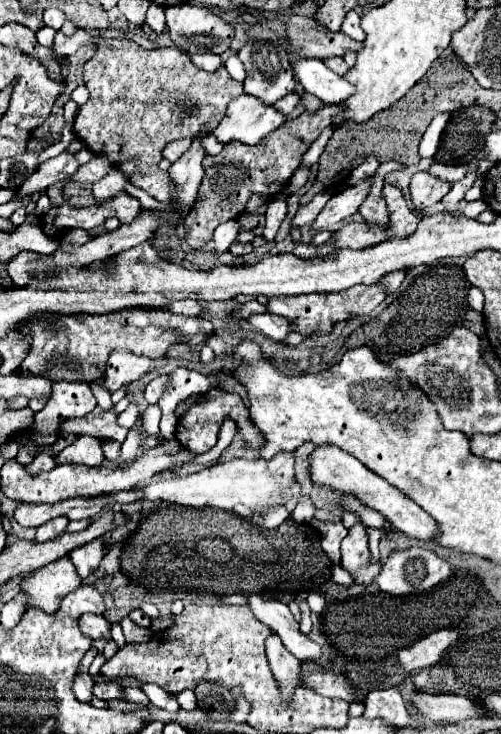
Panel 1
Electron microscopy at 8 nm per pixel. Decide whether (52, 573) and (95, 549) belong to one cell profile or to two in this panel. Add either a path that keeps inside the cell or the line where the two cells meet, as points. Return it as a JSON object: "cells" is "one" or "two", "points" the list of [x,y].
{"cells":"two","points":[[69,555],[71,562],[73,562],[73,564],[75,565],[75,568],[77,569],[77,572],[79,573],[79,576],[82,579]]}

